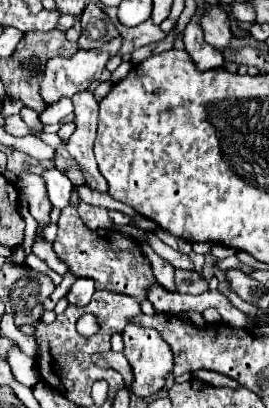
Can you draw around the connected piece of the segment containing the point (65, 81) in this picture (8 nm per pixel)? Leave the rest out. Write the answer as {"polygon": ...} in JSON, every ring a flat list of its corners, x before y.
{"polygon":[[115,38,111,42,105,42,101,48,95,48,95,50,79,50,69,58,47,60,43,70,41,70,41,82,39,82,39,94,41,94,43,102,47,102,47,106,57,104,63,96,71,98,73,94,87,90,93,82,99,82,105,64,109,62,111,56,115,56,119,52,119,48,121,48,121,38]]}

